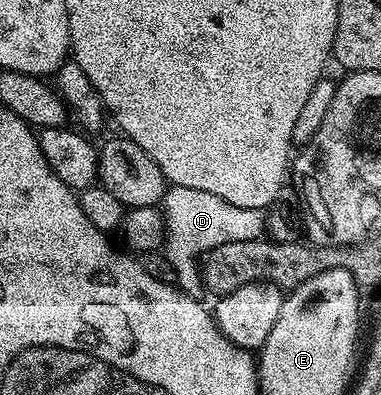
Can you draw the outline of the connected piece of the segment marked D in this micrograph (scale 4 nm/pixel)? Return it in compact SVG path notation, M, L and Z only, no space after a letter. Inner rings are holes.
M171 185L161 202L163 227L165 230L165 256L173 270L178 288L191 297L204 292L199 274L199 263L203 254L221 243L257 241L264 236L267 219L264 210L253 207L233 207L209 191L197 191L193 187ZM179 280L179 281L178 281Z

